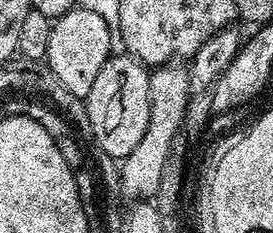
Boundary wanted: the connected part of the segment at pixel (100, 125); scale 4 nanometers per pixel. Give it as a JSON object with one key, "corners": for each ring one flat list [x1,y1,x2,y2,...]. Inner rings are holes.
{"corners":[[112,54,101,66,101,74,97,74,97,79,93,81,93,90,89,90,85,101,89,118,89,136,95,139,95,144,100,148,103,156,111,156,116,162,122,161,129,155,137,142,145,138,145,126,149,126,149,72,144,65,140,64,134,56,130,54]]}

